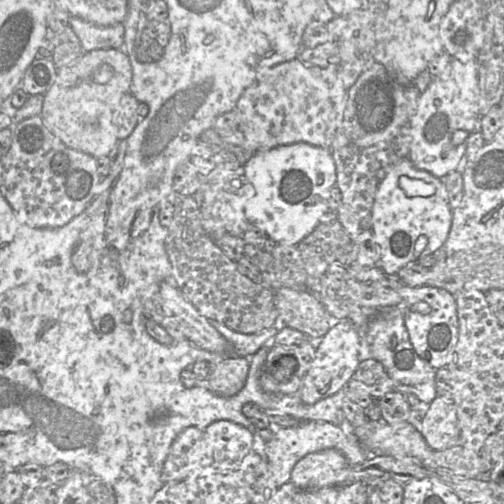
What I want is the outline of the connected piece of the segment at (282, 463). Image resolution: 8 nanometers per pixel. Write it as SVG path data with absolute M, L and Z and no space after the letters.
M300 421L294 427L276 428L272 439L264 444L264 451L270 464L273 480L279 488L290 481L291 471L295 464L306 455L326 449L341 452L350 466L364 463L372 454L349 431L347 426L339 426L324 421Z

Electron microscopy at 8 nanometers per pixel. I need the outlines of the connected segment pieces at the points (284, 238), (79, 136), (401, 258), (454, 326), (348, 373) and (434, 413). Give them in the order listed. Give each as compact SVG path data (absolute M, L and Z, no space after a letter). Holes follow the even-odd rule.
M305 141L257 151L243 166L244 175L253 185L255 195L244 205L249 223L255 225L279 245L298 245L328 212L330 191L336 185L336 167L331 152Z
M108 48L108 49L99 49L90 52L85 52L79 59L77 59L72 64L58 69L55 81L48 89L48 91L44 94L41 116L47 128L56 137L58 137L66 146L74 150L89 154L95 158L109 156L113 160L117 154L117 144L120 142L118 139L118 114L119 114L120 100L125 94L130 92L131 84L132 84L132 67L129 57L123 51L123 48L122 49Z
M409 158L402 159L393 166L380 183L372 207L372 231L380 246L379 267L388 275L397 275L400 269L410 261L437 252L445 243L452 224L452 212L443 181L427 171L416 168ZM424 235L428 243L422 253L415 253L417 239Z
M403 284L401 288L401 307L405 327L417 355L432 368L445 367L458 340L458 316L454 295L445 289L423 285L411 287Z
M340 321L316 342L315 358L298 392L305 404L314 404L345 388L359 366L360 333L348 321Z
M436 396L421 421L420 433L433 451L459 444L459 422L451 399Z

